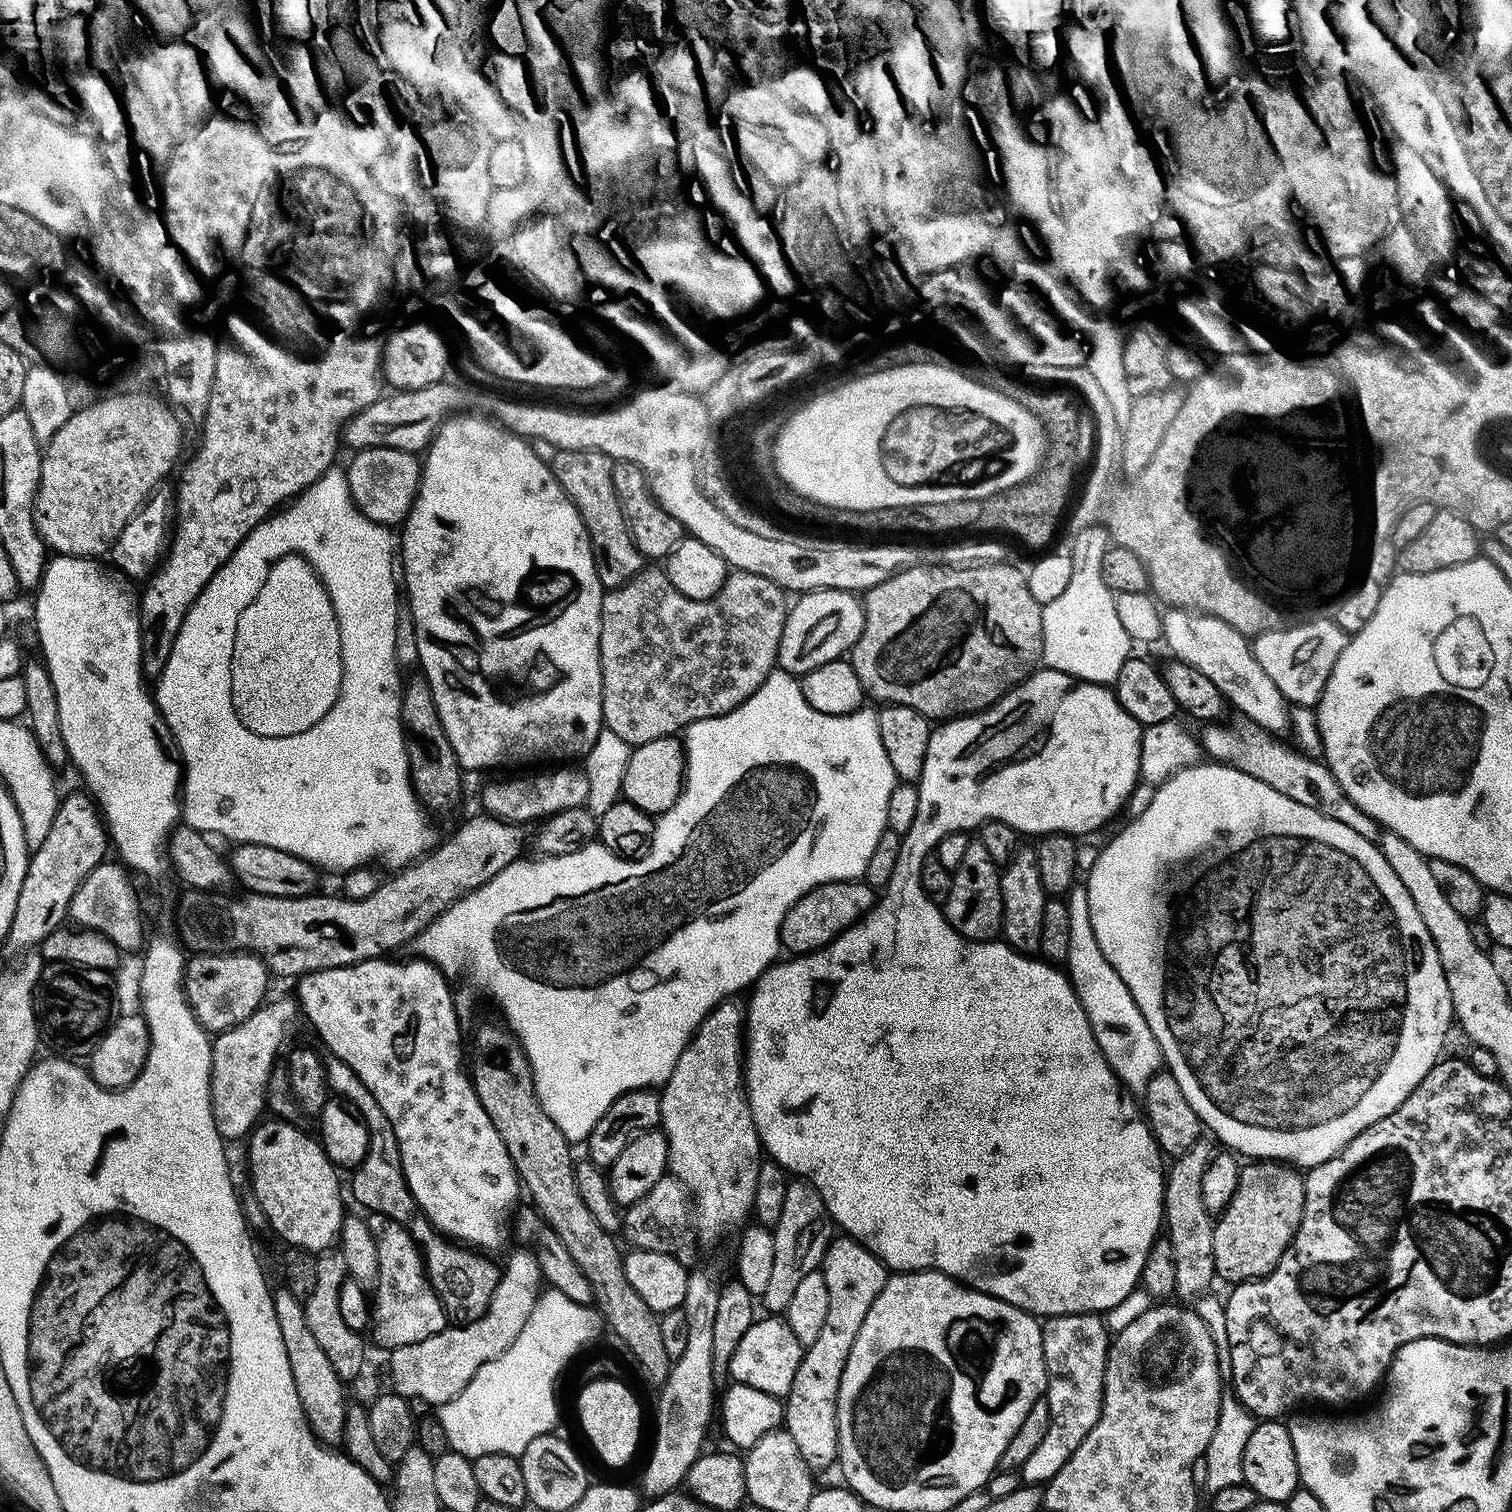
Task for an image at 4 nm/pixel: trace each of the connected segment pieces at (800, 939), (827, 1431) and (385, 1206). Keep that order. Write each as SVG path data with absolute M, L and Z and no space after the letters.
M863 879L859 880L835 880L820 884L816 888L807 889L792 905L788 908L788 913L783 913L782 919L778 924L778 940L781 945L789 948L789 953L803 954L805 952L814 952L817 948L826 947L829 942L838 934L846 931L854 925L876 905L877 889L872 889L870 885L864 884Z
M847 1234L837 1235L833 1239L824 1256L822 1271L826 1278L826 1294L830 1294L830 1306L826 1306L826 1322L818 1338L814 1338L814 1342L804 1349L804 1357L800 1359L794 1382L788 1389L783 1419L796 1449L809 1469L816 1474L837 1463L840 1424L836 1420L836 1407L842 1374L846 1370L854 1338L858 1338L858 1330L862 1330L866 1310L874 1306L874 1298L878 1298L890 1275L889 1269L884 1267L873 1252L866 1250L866 1246Z
M329 1057L325 1061L327 1070L327 1082L329 1089L340 1098L352 1103L360 1115L361 1120L368 1127L367 1156L360 1163L358 1175L360 1175L360 1188L364 1191L364 1197L360 1204L369 1208L372 1212L385 1212L387 1219L392 1222L400 1222L405 1218L404 1212L414 1208L412 1194L408 1189L408 1183L404 1180L404 1172L398 1163L398 1142L394 1138L394 1130L390 1120L386 1118L381 1106L374 1099L374 1094L367 1090L364 1083L354 1074L353 1070L342 1063L336 1057Z

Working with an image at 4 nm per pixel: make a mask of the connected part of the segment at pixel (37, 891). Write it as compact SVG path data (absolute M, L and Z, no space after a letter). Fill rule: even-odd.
M72 792L59 801L46 842L31 853L28 873L22 878L22 890L18 890L18 906L10 917L8 940L12 944L36 946L39 940L46 939L64 916L66 918L80 883L102 863L104 851L110 848L106 825L96 801L91 795L80 792Z

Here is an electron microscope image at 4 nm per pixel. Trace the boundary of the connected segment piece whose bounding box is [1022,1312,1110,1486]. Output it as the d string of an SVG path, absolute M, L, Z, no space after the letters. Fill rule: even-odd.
M1083 1312L1082 1314L1070 1314L1069 1316L1050 1316L1043 1321L1042 1324L1042 1350L1044 1351L1044 1361L1046 1362L1046 1370L1048 1371L1048 1391L1046 1393L1046 1404L1048 1400L1048 1429L1044 1432L1044 1437L1036 1444L1036 1449L1029 1454L1024 1460L1024 1472L1022 1471L1022 1480L1028 1486L1044 1486L1049 1480L1052 1480L1058 1470L1062 1470L1062 1466L1074 1454L1074 1450L1078 1450L1078 1446L1086 1438L1086 1434L1098 1422L1100 1411L1102 1410L1102 1402L1104 1401L1104 1371L1106 1370L1106 1362L1108 1361L1108 1345L1110 1343L1110 1333L1106 1327L1105 1321L1099 1315Z

